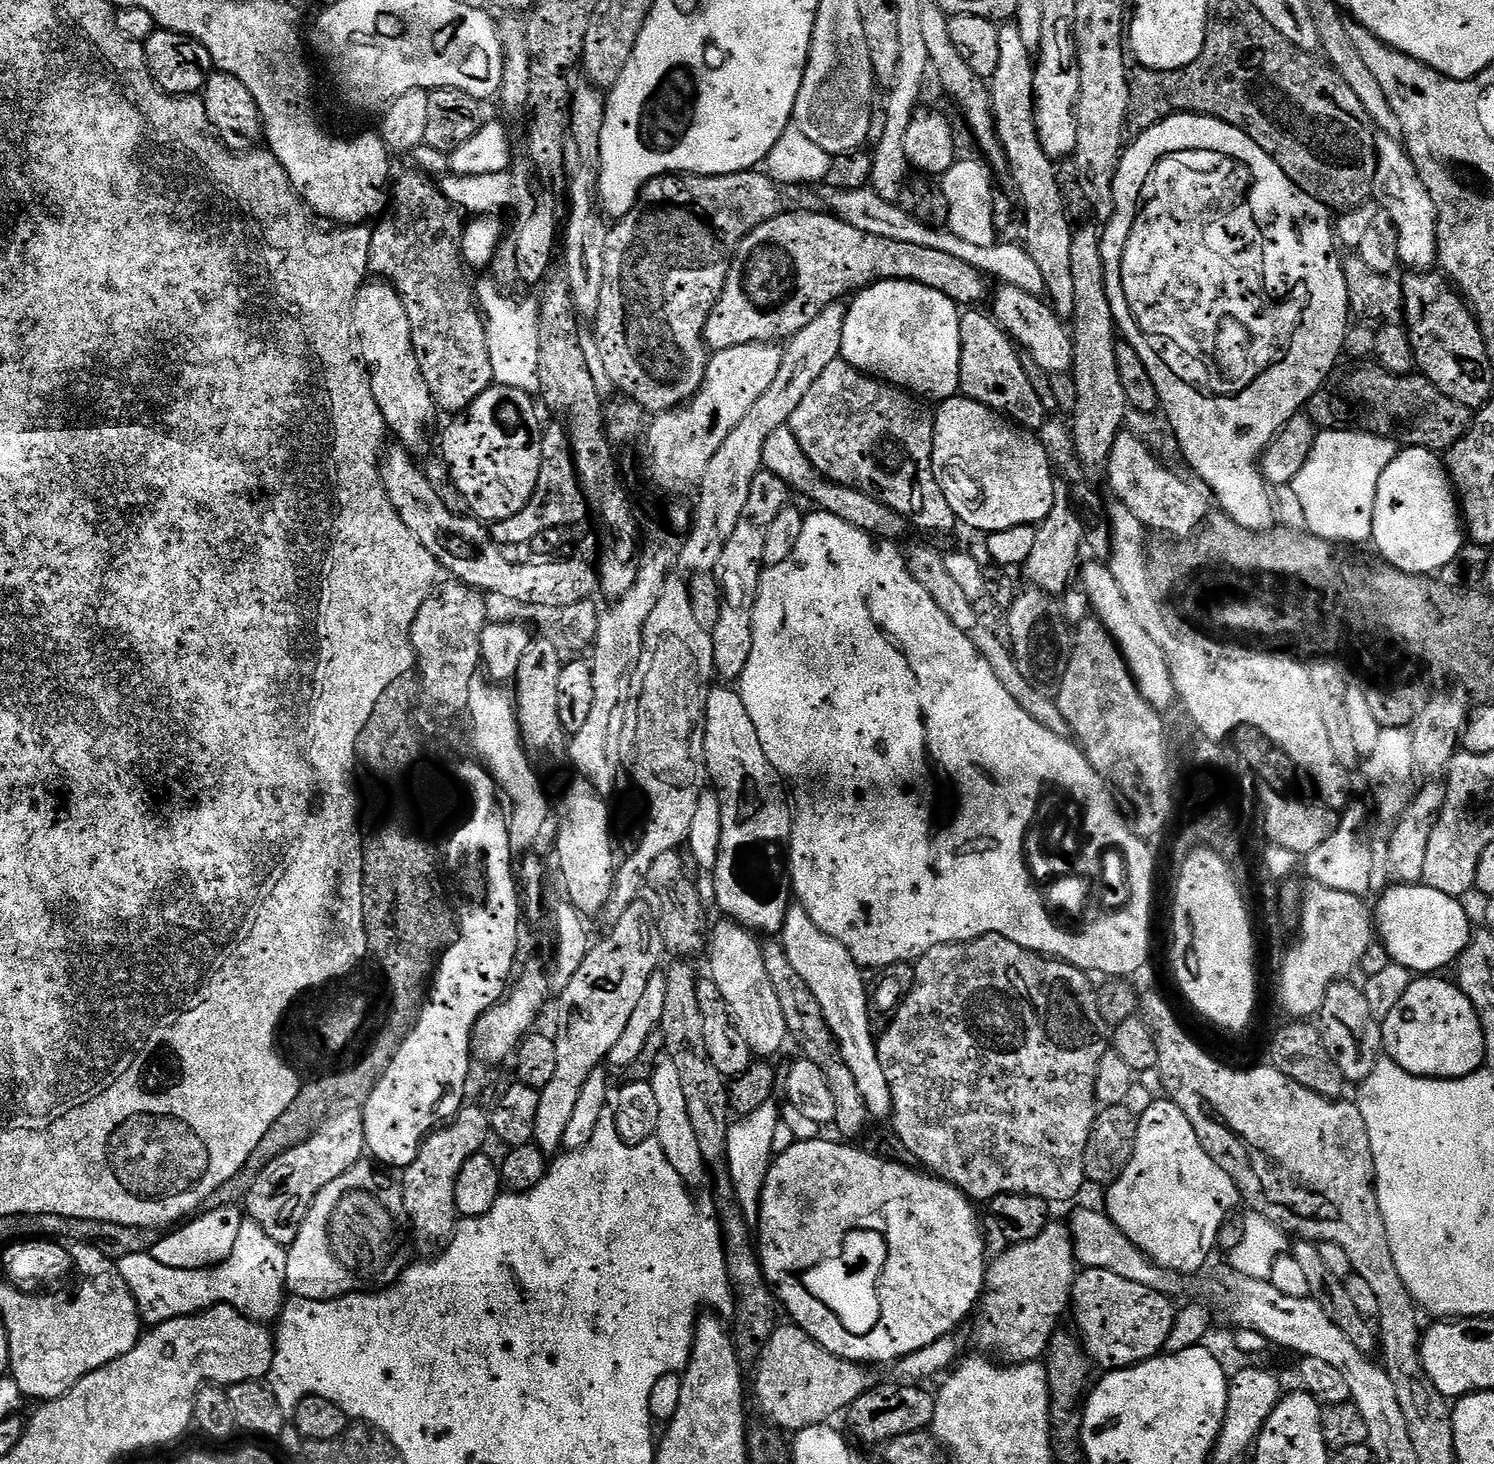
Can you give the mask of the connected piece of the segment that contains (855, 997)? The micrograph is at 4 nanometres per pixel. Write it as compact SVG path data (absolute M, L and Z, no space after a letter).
M799 902L789 903L786 922L778 933L778 943L786 950L786 958L802 982L810 986L810 994L818 1000L822 1014L832 1031L832 1037L840 1048L846 1066L850 1066L850 1074L854 1074L854 1082L858 1082L858 1090L866 1102L866 1110L873 1121L887 1121L892 1114L892 1095L890 1084L886 1082L886 1074L882 1070L882 1062L876 1053L877 1037L872 1036L873 1017L870 1015L870 988L864 985L865 973L859 964L854 962L850 950L842 946L830 934L818 930L814 926L814 918L806 914Z

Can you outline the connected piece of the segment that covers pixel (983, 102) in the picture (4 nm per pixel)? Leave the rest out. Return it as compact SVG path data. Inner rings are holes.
M925 2L922 6L922 31L926 41L926 50L930 50L931 71L940 79L941 86L956 99L956 104L960 107L960 112L964 115L964 120L968 123L968 128L972 131L977 146L984 151L983 159L987 167L996 174L1007 173L1008 159L996 133L996 123L992 113L992 93L989 85L981 76L974 74L974 70L970 70L966 62L962 62L962 54L958 54L954 42L950 42L949 19L948 13L942 11L934 2Z

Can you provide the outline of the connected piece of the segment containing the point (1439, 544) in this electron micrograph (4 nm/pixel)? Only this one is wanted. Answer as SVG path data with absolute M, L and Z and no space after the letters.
M1405 447L1382 470L1372 503L1371 543L1400 571L1426 576L1439 573L1466 543L1462 513L1445 461L1425 448Z

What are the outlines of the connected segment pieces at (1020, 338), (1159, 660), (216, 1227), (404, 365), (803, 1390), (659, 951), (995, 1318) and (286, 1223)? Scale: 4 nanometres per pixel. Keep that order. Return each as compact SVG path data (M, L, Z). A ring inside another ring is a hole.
M1009 284L997 287L997 289L990 300L990 305L992 304L990 315L1002 331L1025 353L1032 355L1044 372L1049 374L1068 372L1074 358L1072 333L1069 325L1056 315L1051 303L1045 302L1040 296L1032 296Z
M1090 560L1088 562L1086 566L1084 564L1081 567L1080 576L1082 574L1084 582L1082 586L1089 597L1089 607L1095 612L1097 619L1117 645L1121 656L1127 662L1128 669L1131 670L1139 692L1153 709L1162 714L1167 713L1166 710L1170 709L1172 704L1175 705L1177 695L1165 655L1152 641L1150 634L1147 634L1146 630L1143 630L1142 626L1139 625L1134 610L1130 608L1125 595L1122 594L1122 590L1114 581L1111 567L1101 561Z
M215 1205L195 1215L186 1223L161 1235L153 1244L150 1255L164 1266L175 1269L202 1269L220 1264L233 1252L235 1239L245 1217L237 1205Z
M368 282L356 295L352 307L352 327L354 329L354 344L358 355L366 365L372 381L374 402L378 402L378 410L384 419L384 427L389 433L397 436L399 443L409 452L416 454L428 440L428 427L432 424L432 415L437 415L438 409L432 400L430 390L426 386L426 378L422 378L422 370L418 366L418 358L412 345L410 320L406 318L406 308L402 300L387 282Z
M791 1322L781 1323L776 1332L760 1350L760 1358L756 1362L754 1375L756 1375L756 1404L765 1416L769 1425L775 1426L785 1433L795 1434L806 1426L823 1424L851 1408L853 1402L869 1388L873 1387L874 1380L867 1367L850 1360L843 1360L841 1356L830 1354L810 1334L806 1334Z
M637 902L618 918L616 924L607 929L608 937L600 940L589 947L582 966L578 966L576 973L563 985L560 992L560 1021L556 1024L554 1039L557 1048L557 1061L555 1063L554 1076L549 1084L539 1089L538 1114L534 1117L534 1134L532 1139L536 1147L545 1154L556 1154L564 1148L564 1135L566 1125L574 1114L574 1106L578 1102L578 1094L582 1086L590 1078L590 1074L597 1071L607 1061L610 1050L618 1038L622 1038L622 1030L626 1030L626 1022L638 1010L638 1002L642 1002L649 995L648 983L660 964L660 959L666 956L664 947L665 933L660 932L656 925L656 916L644 905L644 902Z
M1050 1222L1044 1227L1044 1232L1038 1234L1038 1238L1030 1238L1026 1242L1021 1244L1013 1244L1011 1246L1005 1247L1005 1252L997 1258L996 1261L989 1263L987 1265L986 1271L984 1273L984 1291L981 1295L980 1301L978 1303L978 1316L980 1312L980 1321L976 1324L976 1336L980 1339L980 1344L989 1353L995 1354L1001 1361L1007 1362L1008 1364L1030 1364L1039 1361L1041 1357L1047 1353L1048 1343L1050 1338L1058 1329L1061 1327L1060 1319L1066 1316L1066 1313L1070 1308L1070 1301L1072 1298L1072 1286L1076 1283L1076 1277L1078 1275L1078 1261L1076 1259L1076 1252L1072 1249L1072 1233L1067 1227L1064 1228L1056 1222Z
M344 1106L321 1124L319 1130L306 1142L294 1146L294 1150L286 1150L282 1158L274 1158L262 1174L258 1174L258 1182L250 1190L246 1201L247 1219L258 1222L274 1242L289 1245L298 1238L302 1222L314 1202L314 1198L334 1178L342 1178L346 1170L361 1163L366 1156L366 1126L364 1113L359 1107Z

